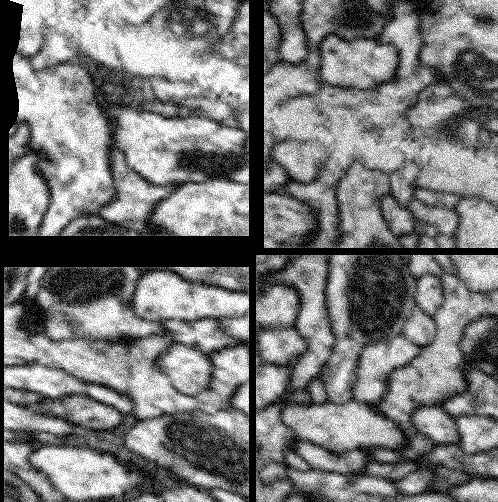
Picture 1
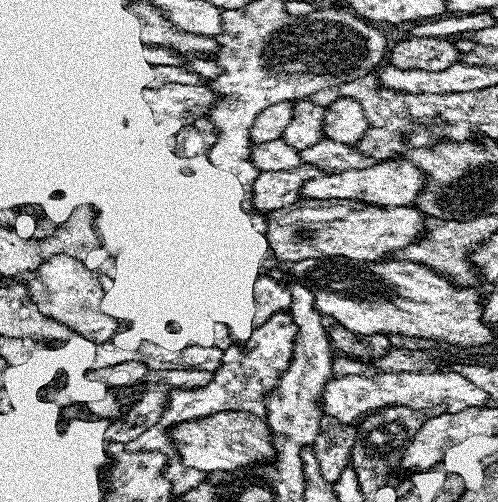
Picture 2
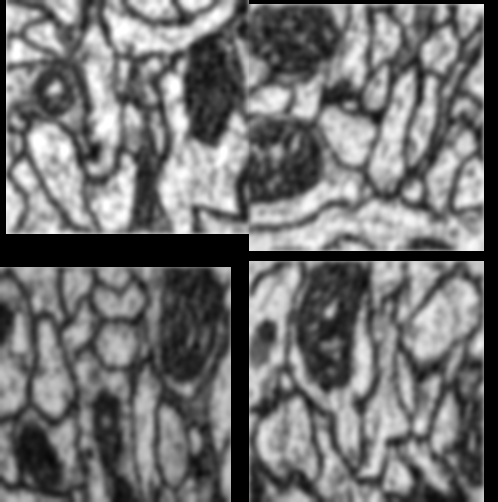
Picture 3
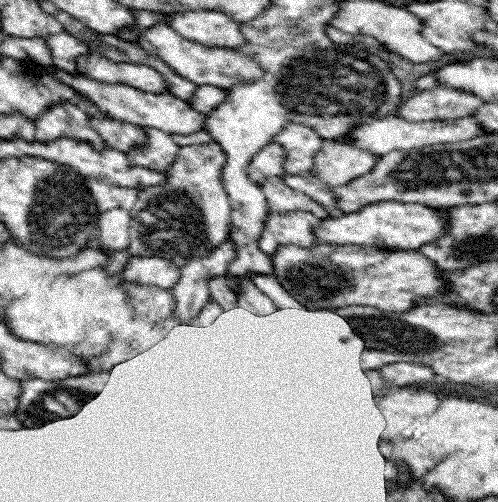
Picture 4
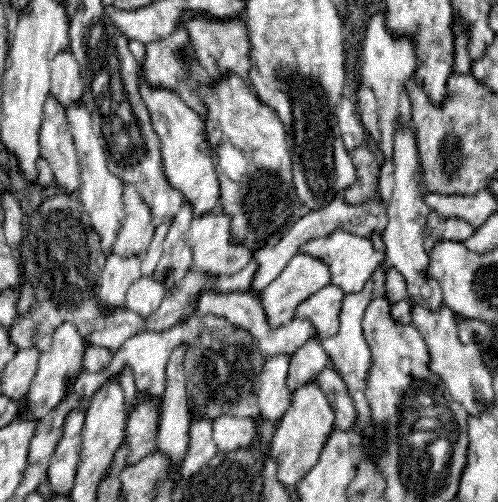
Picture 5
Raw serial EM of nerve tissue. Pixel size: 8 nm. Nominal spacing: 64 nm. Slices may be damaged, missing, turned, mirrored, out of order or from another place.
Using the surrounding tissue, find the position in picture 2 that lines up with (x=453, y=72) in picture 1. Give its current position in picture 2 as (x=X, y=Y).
(x=120, y=457)

